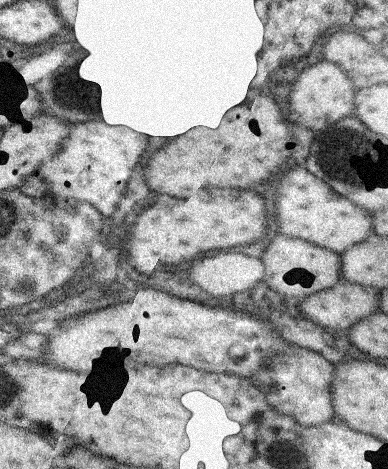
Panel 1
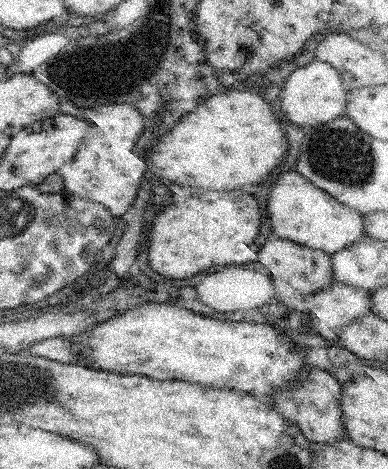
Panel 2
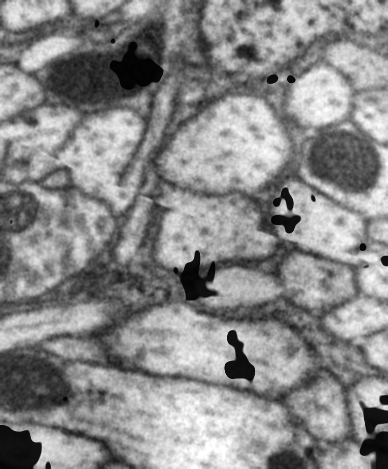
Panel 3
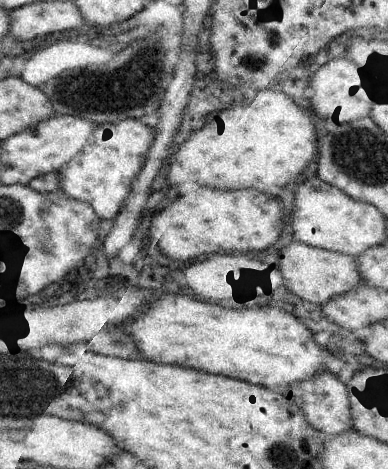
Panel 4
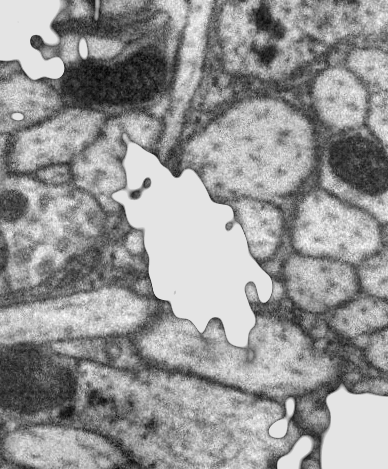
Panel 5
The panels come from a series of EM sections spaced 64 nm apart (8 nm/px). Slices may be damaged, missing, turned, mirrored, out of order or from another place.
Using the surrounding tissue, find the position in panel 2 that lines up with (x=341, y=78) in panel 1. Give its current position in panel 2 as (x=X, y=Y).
(x=329, y=78)

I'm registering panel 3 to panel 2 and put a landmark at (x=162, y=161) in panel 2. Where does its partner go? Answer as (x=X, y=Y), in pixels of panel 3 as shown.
(x=160, y=165)

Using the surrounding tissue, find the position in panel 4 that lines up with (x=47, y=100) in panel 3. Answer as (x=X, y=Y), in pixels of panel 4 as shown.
(x=52, y=111)

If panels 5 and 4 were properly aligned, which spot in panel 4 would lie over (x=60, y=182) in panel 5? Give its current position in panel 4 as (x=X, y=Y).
(x=55, y=190)

